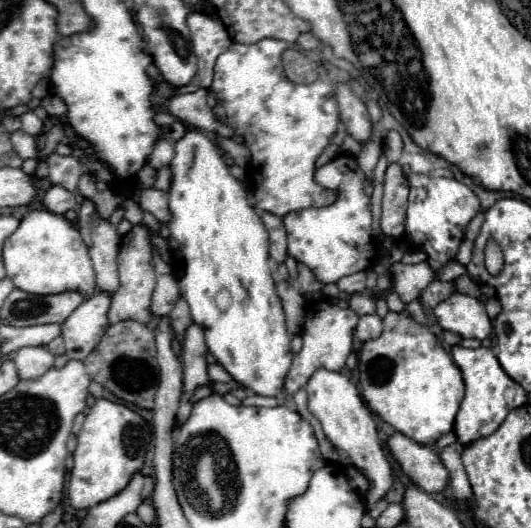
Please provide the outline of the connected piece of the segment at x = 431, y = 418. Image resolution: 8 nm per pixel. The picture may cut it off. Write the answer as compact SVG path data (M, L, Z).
M406 316L404 330L400 328L384 330L380 338L370 340L362 346L358 368L360 368L360 386L364 402L372 412L376 412L384 422L394 426L398 432L424 446L432 446L440 436L452 432L454 416L464 398L464 382L458 366L454 366L452 356L440 346L436 336L426 326L420 326L410 316Z

